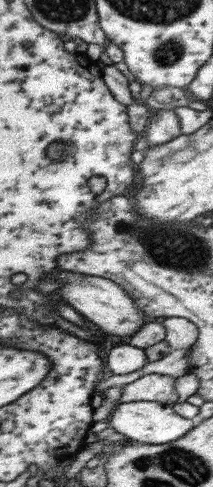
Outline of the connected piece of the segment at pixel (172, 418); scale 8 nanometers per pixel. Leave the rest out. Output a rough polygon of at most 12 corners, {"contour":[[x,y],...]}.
{"contour":[[117,402],[108,426],[129,443],[165,444],[193,427],[170,404]]}

